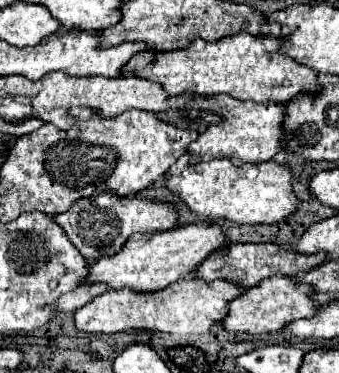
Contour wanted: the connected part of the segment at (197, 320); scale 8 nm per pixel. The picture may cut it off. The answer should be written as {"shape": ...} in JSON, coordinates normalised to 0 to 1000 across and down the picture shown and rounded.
{"shape":[[[522,753],[457,786],[398,786],[386,775],[316,780],[239,828],[215,834],[221,877],[257,893],[351,893],[392,882],[440,882],[475,893],[587,898],[611,893],[634,861],[652,861],[670,839],[670,812],[711,786],[711,769],[676,753]]]}

